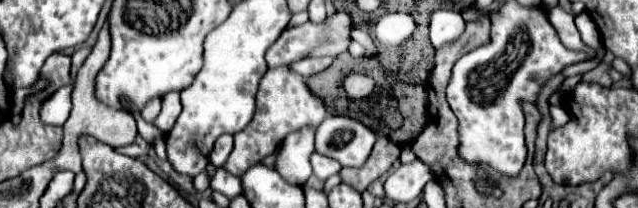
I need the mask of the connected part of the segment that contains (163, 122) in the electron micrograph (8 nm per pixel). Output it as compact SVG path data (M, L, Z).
M173 91L173 93L169 93L169 95L165 95L163 97L163 109L161 109L161 113L159 113L159 117L155 119L155 127L159 127L159 129L163 129L165 133L169 133L171 131L171 127L175 125L175 121L177 121L177 117L179 117L179 113L181 113L181 103L179 103L179 93L177 91Z

